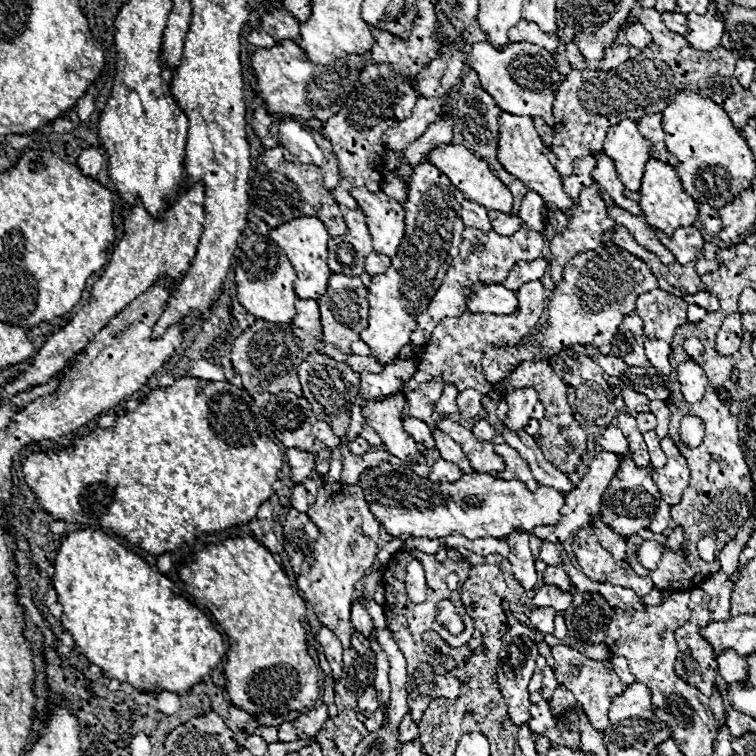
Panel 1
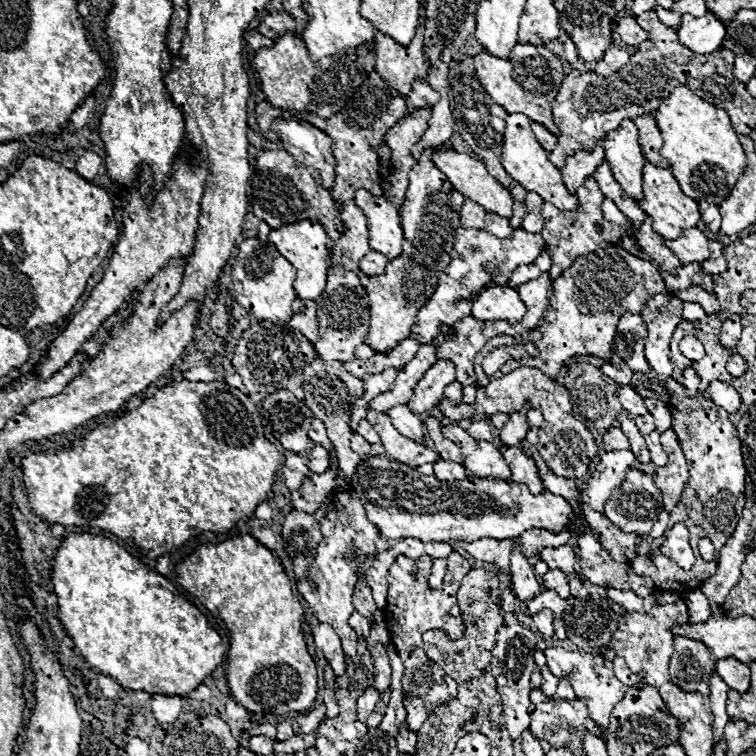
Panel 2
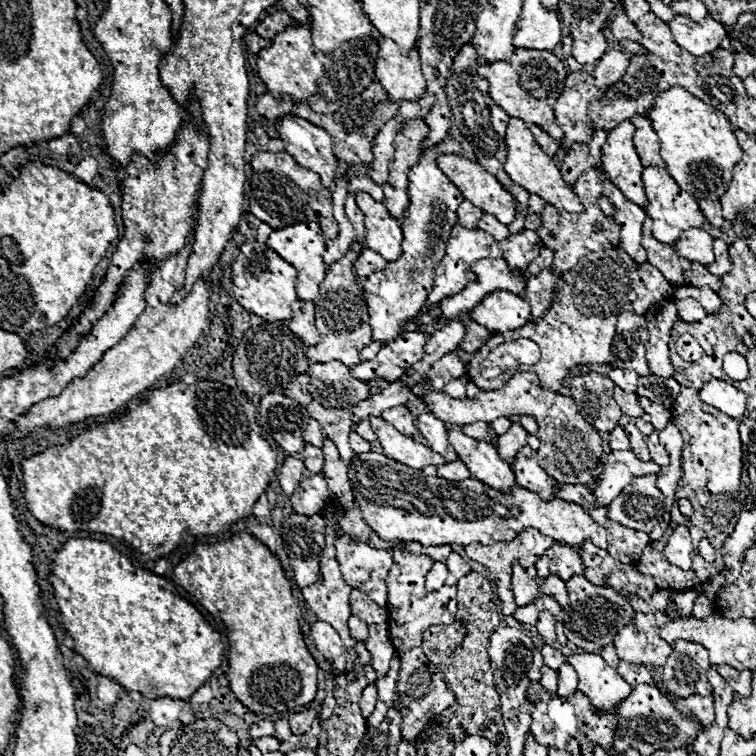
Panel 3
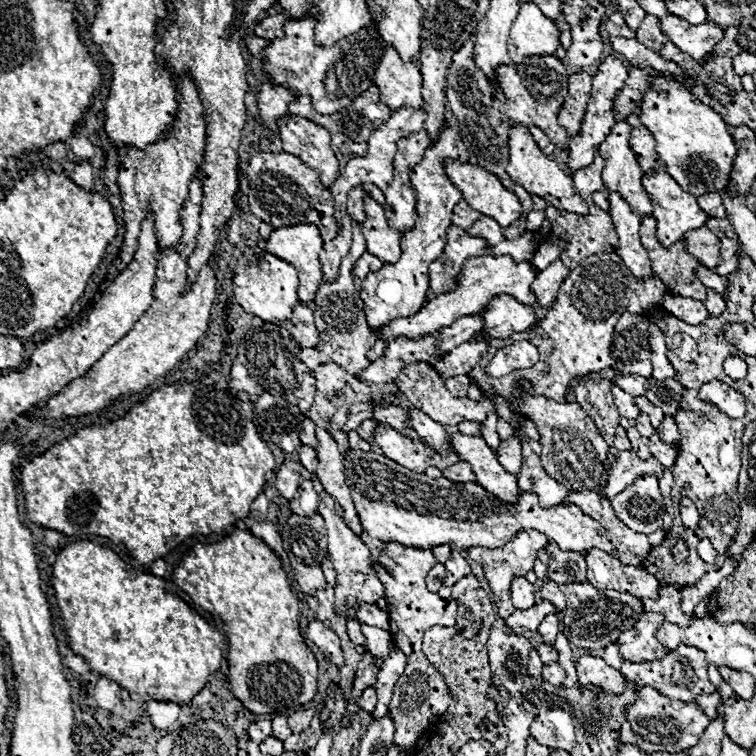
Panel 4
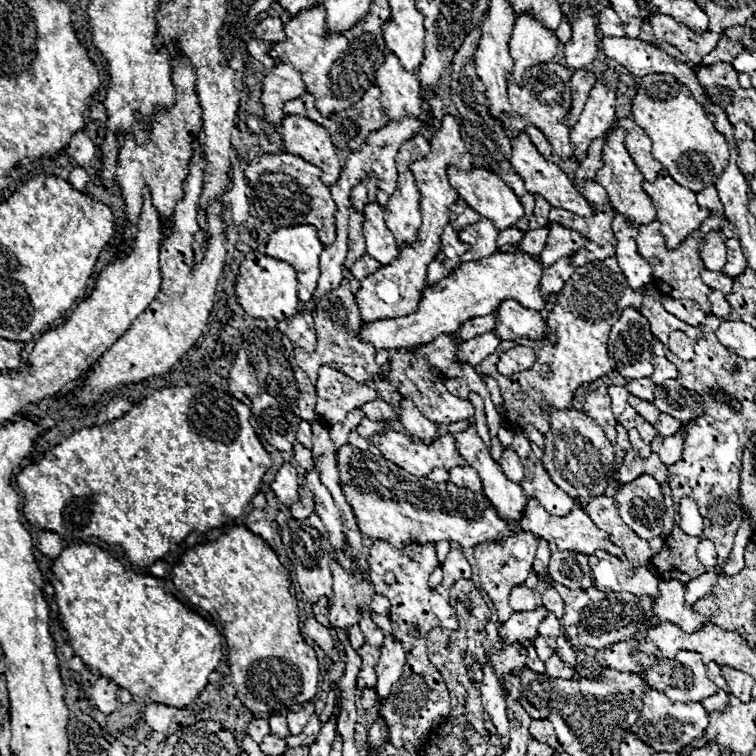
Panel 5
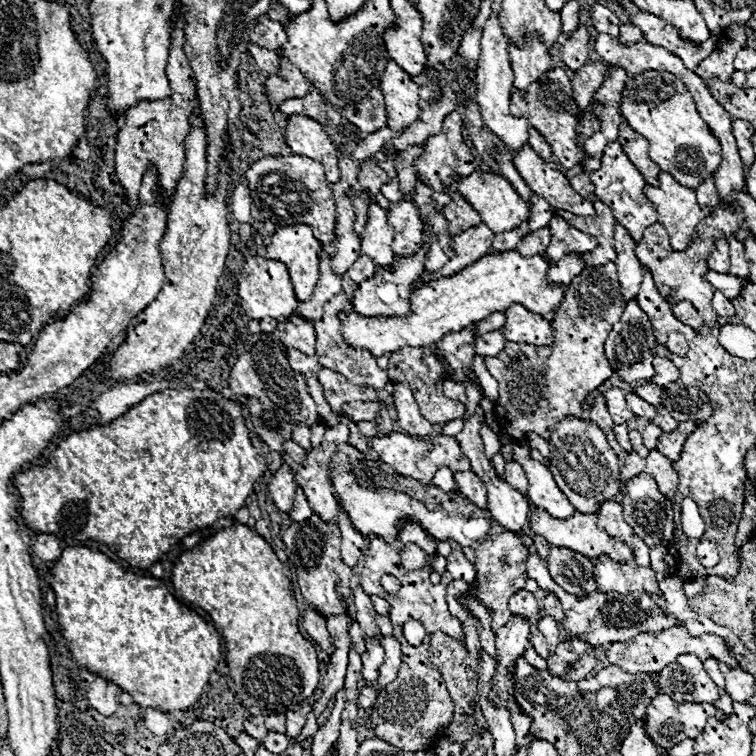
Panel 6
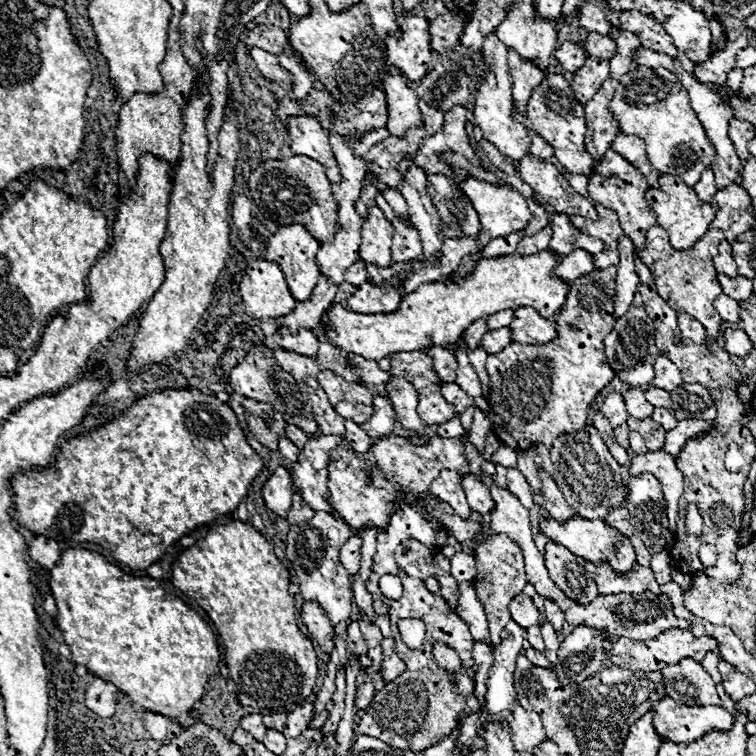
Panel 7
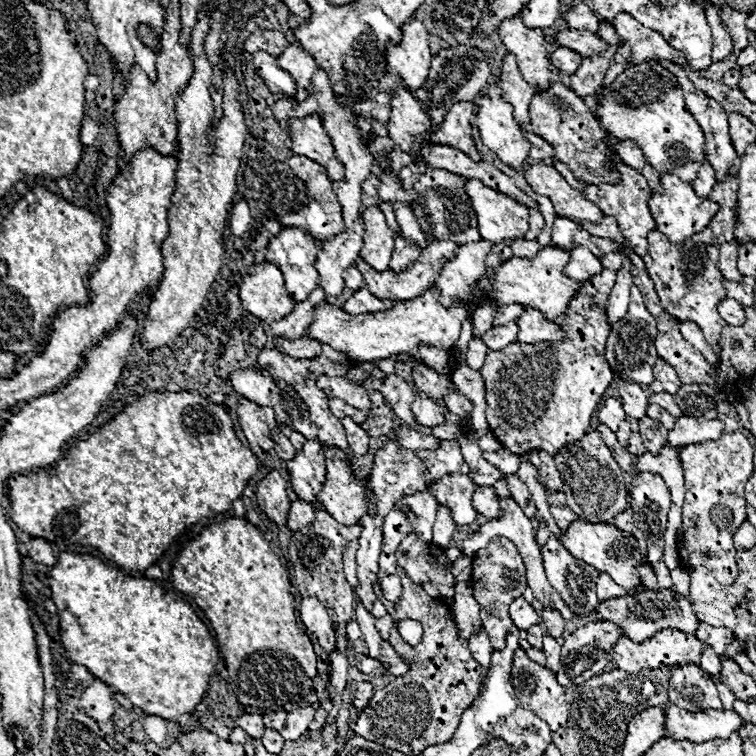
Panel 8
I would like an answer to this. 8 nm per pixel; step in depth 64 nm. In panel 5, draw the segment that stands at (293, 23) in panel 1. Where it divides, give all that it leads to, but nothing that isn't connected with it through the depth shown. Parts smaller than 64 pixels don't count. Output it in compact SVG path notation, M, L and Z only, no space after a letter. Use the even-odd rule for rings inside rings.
M264 18L256 28L254 28L254 38L262 40L262 42L284 42L286 34L282 30L282 20L280 18Z

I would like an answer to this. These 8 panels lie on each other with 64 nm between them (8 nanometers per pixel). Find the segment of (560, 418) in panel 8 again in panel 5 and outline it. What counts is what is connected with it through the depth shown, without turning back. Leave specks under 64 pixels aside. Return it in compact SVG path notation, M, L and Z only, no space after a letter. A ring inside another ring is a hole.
M614 256L594 264L580 266L578 272L574 272L572 280L564 284L562 292L558 294L556 306L550 310L546 318L546 322L552 322L552 334L556 342L554 344L544 340L538 344L534 344L532 340L516 342L522 346L530 346L534 350L536 362L532 364L532 368L510 376L502 376L496 370L498 354L488 356L486 360L482 360L482 366L476 368L478 372L498 382L504 398L504 408L506 408L504 416L508 426L514 430L522 430L526 424L532 424L538 432L546 434L550 428L550 416L546 410L572 408L574 396L582 384L596 382L614 370L606 352L610 328L618 320L618 316L622 316L624 308L628 306L640 308L640 304L642 304L642 290L630 292L630 288L626 288L624 274Z

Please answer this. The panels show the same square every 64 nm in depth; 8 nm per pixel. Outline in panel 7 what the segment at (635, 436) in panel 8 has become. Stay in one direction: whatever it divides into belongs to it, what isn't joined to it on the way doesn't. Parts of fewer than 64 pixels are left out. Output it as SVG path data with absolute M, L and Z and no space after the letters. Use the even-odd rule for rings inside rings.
M636 430L630 432L630 450L632 450L634 454L646 454L646 452L648 452L648 448L644 446L644 438L642 438Z

